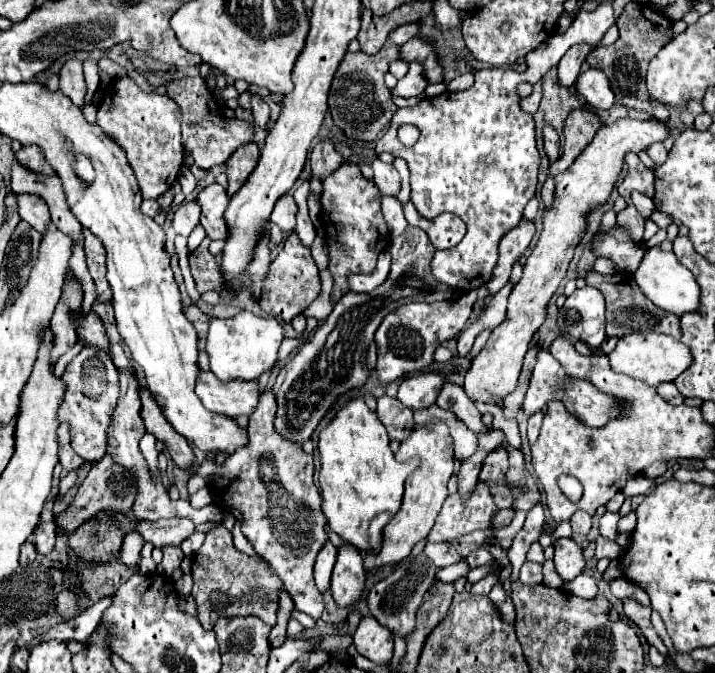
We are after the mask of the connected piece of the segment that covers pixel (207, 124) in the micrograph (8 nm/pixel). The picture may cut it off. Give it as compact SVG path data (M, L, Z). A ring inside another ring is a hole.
M185 76L177 80L167 80L163 84L167 88L169 98L173 98L183 112L181 128L183 128L183 146L185 150L195 158L195 166L203 170L211 170L213 166L225 164L231 152L235 152L241 144L255 142L255 130L249 122L227 118L223 114L223 106L217 104L213 92L207 88L205 80L201 76Z

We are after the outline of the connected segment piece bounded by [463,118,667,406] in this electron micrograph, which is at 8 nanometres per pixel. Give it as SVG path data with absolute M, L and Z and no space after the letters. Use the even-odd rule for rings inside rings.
M629 118L617 120L615 124L601 126L593 142L575 158L575 162L563 174L555 176L553 206L551 210L545 212L541 238L523 266L521 280L515 284L513 292L509 294L507 318L491 332L485 348L473 358L471 368L465 374L463 388L473 402L485 402L495 406L497 400L503 400L503 396L507 396L517 388L529 340L543 324L545 306L559 288L559 282L567 272L567 266L573 258L573 250L585 232L585 216L603 202L607 202L617 182L617 176L623 168L623 156L627 152L639 154L653 142L663 142L665 138L667 130L657 120L643 120L643 122Z

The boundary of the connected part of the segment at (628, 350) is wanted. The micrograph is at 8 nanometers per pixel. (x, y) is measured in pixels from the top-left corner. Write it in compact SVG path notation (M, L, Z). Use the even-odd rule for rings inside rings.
M633 332L633 334L627 334L623 336L615 350L609 354L609 360L611 360L611 368L615 372L623 372L631 378L637 378L645 384L651 384L651 386L659 386L663 382L673 382L683 370L689 368L691 364L691 352L689 348L671 338L671 336L665 336L665 334L655 334L655 332Z

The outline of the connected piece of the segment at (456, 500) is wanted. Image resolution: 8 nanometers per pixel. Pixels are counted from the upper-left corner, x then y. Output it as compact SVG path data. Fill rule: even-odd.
M479 480L471 494L463 496L455 492L447 496L437 522L429 532L429 542L451 542L475 530L489 530L495 512L493 494L489 492L489 486Z

